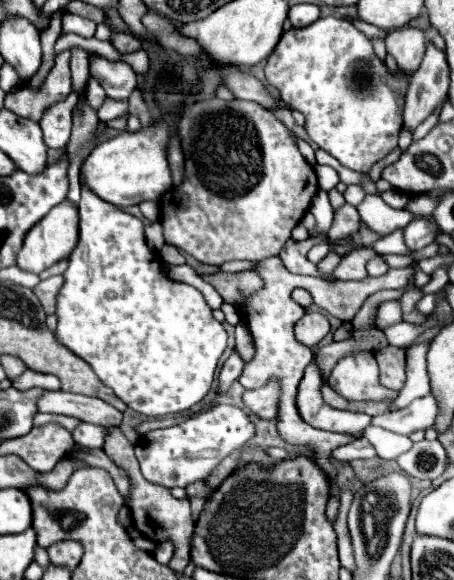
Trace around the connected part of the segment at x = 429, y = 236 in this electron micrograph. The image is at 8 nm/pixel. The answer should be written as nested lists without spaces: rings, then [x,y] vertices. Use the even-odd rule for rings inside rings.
[[[428,218],[412,220],[412,224],[408,224],[408,228],[404,230],[404,240],[408,248],[414,248],[414,250],[426,248],[436,240],[436,236],[438,236],[438,226]]]

